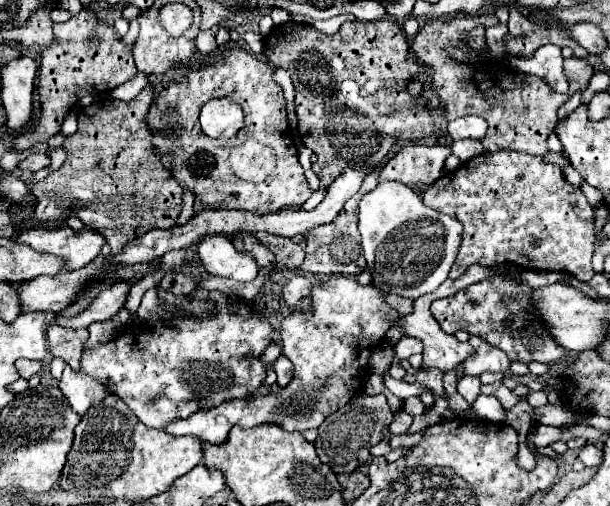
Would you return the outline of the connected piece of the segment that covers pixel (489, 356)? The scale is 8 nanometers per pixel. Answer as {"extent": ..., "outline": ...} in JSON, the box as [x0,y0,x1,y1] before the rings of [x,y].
{"extent":[456,337,510,377],"outline":[[[470,337],[468,343],[474,347],[474,353],[464,363],[460,363],[460,367],[456,367],[458,371],[470,377],[480,377],[486,371],[508,371],[510,359],[504,355],[504,351],[492,347],[490,343],[484,343],[480,337]]]}

